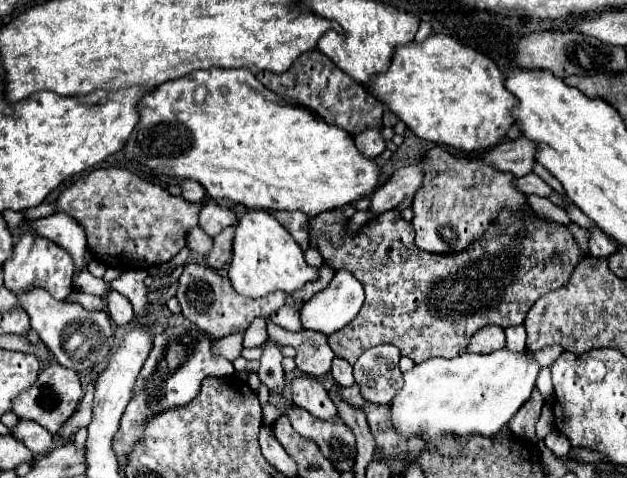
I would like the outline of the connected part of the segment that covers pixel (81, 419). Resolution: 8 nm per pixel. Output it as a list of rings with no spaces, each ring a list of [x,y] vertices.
[[[91,381],[85,389],[85,395],[79,403],[79,409],[69,417],[69,421],[65,423],[65,427],[61,427],[59,435],[63,439],[69,439],[69,435],[81,427],[87,427],[91,423],[91,417],[93,417],[93,393],[95,393],[95,381]]]

